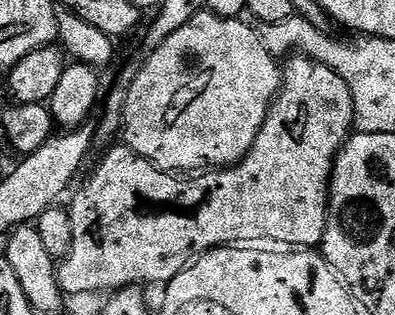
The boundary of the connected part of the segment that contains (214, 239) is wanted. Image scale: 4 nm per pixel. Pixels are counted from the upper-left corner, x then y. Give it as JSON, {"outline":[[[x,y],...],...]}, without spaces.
{"outline":[[[296,53],[283,64],[279,92],[268,111],[268,116],[258,133],[258,137],[252,142],[252,148],[248,150],[244,159],[232,164],[231,167],[209,169],[203,173],[193,174],[191,177],[181,177],[179,174],[170,171],[161,171],[153,163],[131,151],[127,145],[109,146],[105,150],[109,151],[97,161],[96,168],[89,173],[88,180],[84,184],[81,182],[75,188],[75,191],[77,191],[76,196],[72,199],[72,207],[67,208],[70,217],[68,249],[64,252],[63,259],[59,260],[56,269],[60,288],[64,290],[65,296],[72,297],[72,295],[84,295],[87,291],[115,293],[125,287],[140,287],[145,285],[144,283],[167,285],[175,275],[187,269],[189,263],[199,259],[206,252],[212,251],[216,247],[256,245],[261,242],[259,239],[277,239],[280,242],[277,244],[287,245],[292,249],[319,248],[324,237],[324,223],[328,220],[328,185],[332,181],[332,167],[336,164],[336,154],[340,152],[340,148],[344,146],[353,130],[355,118],[354,97],[350,93],[346,81],[342,81],[342,77],[338,77],[338,73],[334,73],[334,69]]]}

